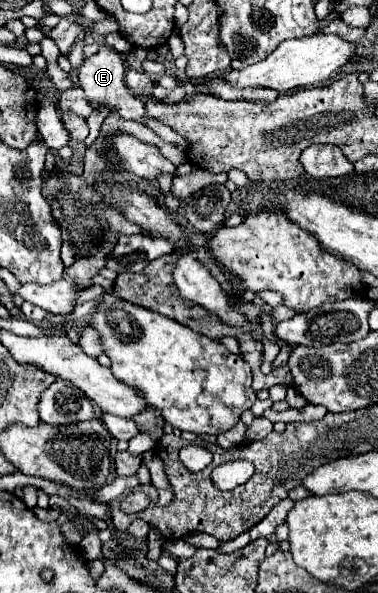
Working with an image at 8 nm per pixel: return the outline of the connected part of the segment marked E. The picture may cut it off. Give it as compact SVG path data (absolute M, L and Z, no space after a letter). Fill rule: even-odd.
M102 44L98 48L96 54L92 54L90 58L84 60L84 66L80 66L80 86L84 88L86 92L86 98L90 100L92 106L98 106L100 102L108 104L110 108L118 108L120 116L126 118L126 120L136 120L140 124L146 124L148 128L154 130L154 134L158 134L164 142L176 146L178 150L188 150L188 140L182 138L178 132L174 132L170 126L158 122L156 118L150 118L146 116L146 106L144 102L140 102L140 98L134 98L134 94L126 88L126 82L124 82L124 74L126 74L126 68L124 68L124 54L116 52L112 46L108 44Z

